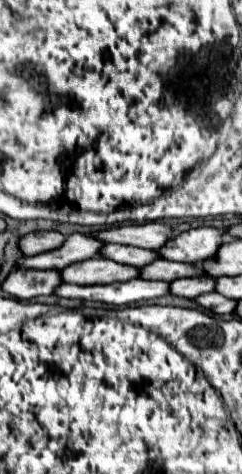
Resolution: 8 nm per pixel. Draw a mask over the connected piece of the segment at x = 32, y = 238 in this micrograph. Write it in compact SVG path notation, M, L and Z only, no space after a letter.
M34 231L34 233L28 233L24 235L20 241L18 241L18 247L22 251L22 255L38 255L38 253L44 253L44 251L52 251L56 247L60 247L64 243L64 235L58 233L58 231Z

